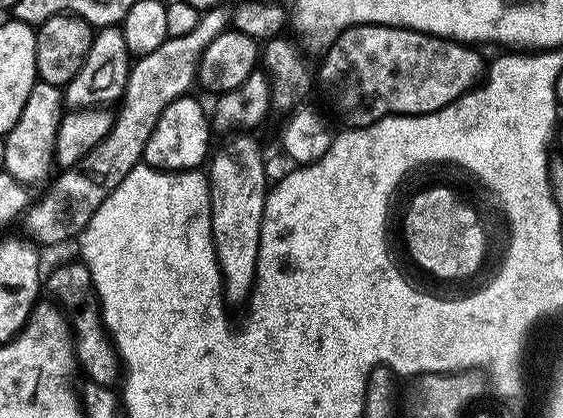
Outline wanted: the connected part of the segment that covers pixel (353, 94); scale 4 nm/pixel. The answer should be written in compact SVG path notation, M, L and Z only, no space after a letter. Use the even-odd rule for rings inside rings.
M356 24L331 41L327 48L320 68L318 64L318 84L324 87L329 102L350 128L365 128L387 116L421 116L442 110L476 87L486 68L475 47L458 40L443 40L428 32L391 28L385 24Z

